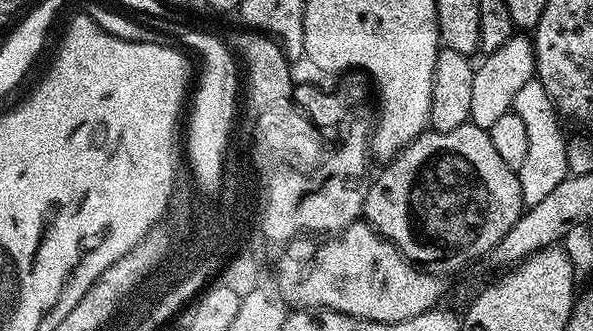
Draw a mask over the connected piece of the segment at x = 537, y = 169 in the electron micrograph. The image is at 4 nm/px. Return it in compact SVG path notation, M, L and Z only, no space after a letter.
M538 78L525 82L525 86L517 90L513 110L521 118L521 122L525 122L525 131L529 133L529 151L525 154L525 162L521 162L517 171L523 203L530 206L542 202L545 194L550 194L568 176L568 141L563 140L563 134L559 130L560 121L557 119L553 102L549 94L545 94L545 86L541 86Z

